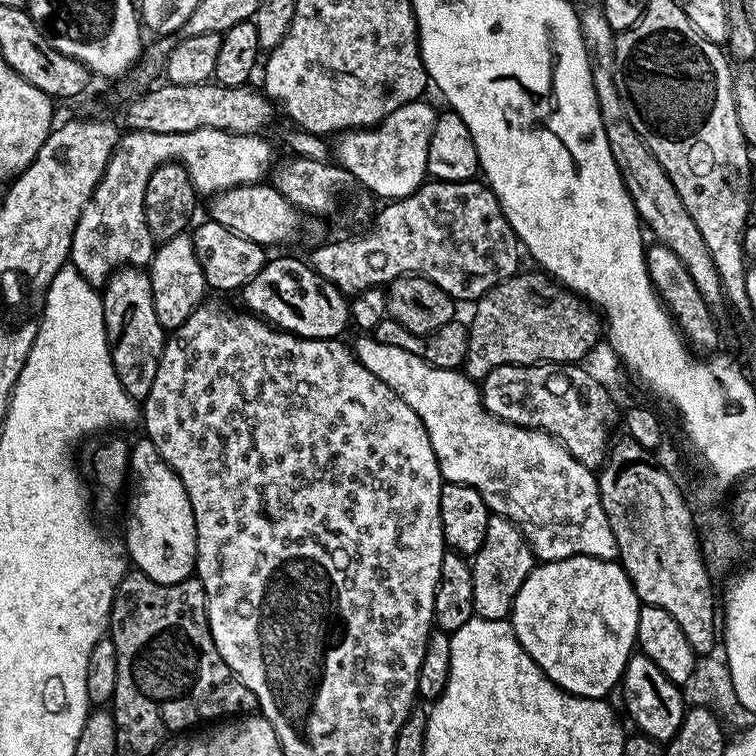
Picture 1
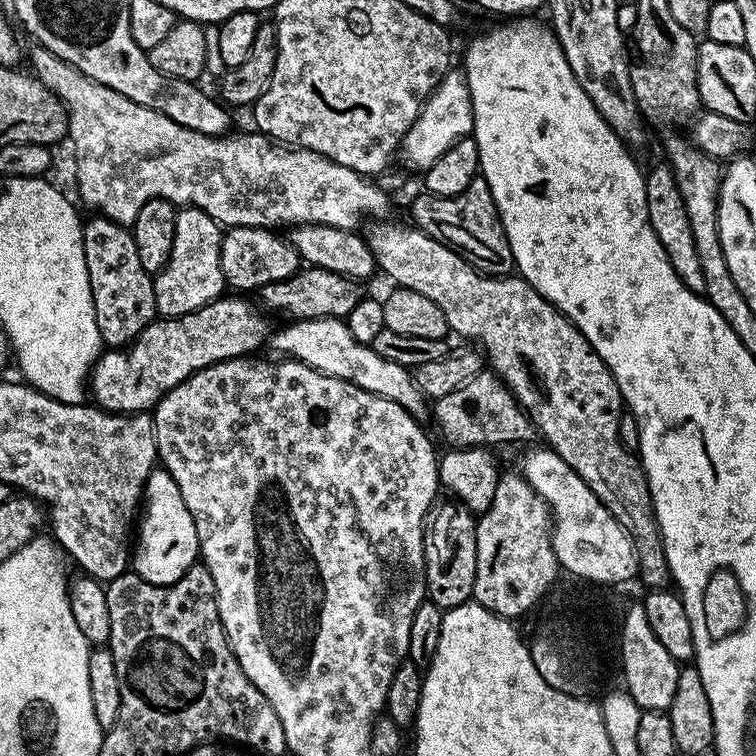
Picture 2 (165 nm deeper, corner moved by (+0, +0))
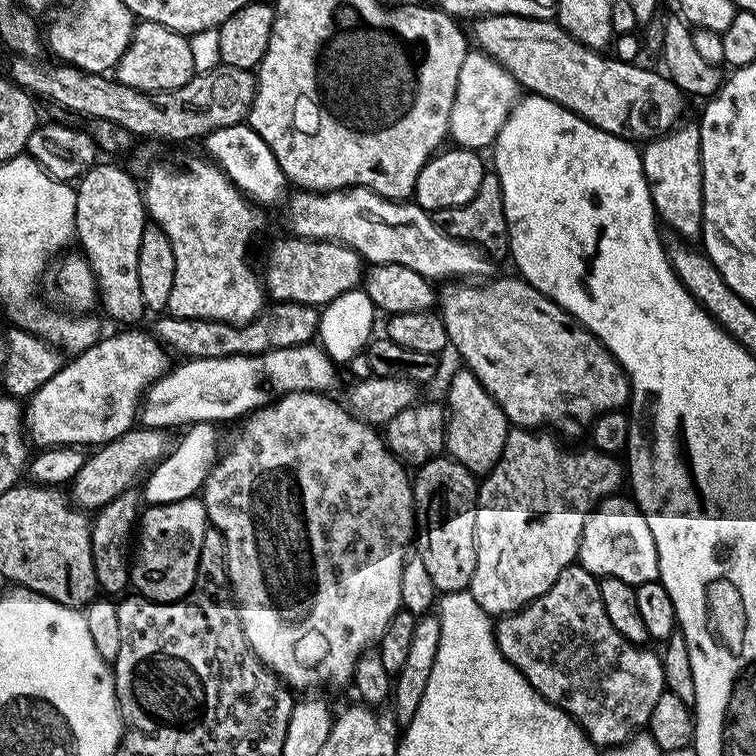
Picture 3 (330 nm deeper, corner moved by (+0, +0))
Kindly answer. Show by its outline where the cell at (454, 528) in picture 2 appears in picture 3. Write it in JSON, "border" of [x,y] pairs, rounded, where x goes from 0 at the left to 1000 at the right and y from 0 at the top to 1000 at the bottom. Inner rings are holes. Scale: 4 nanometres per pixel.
{"border":[[[578,606],[565,608],[562,614],[554,615],[552,627],[549,626],[545,635],[545,664],[550,669],[550,698],[553,702],[548,709],[549,729],[558,738],[558,745],[563,749],[565,757],[569,759],[569,766],[573,767],[578,784],[586,786],[590,783],[612,783],[619,779],[622,770],[627,765],[627,749],[630,747],[630,657],[632,655],[632,635],[624,628],[622,622],[616,622],[616,616],[611,616],[606,610],[597,606]]]}

